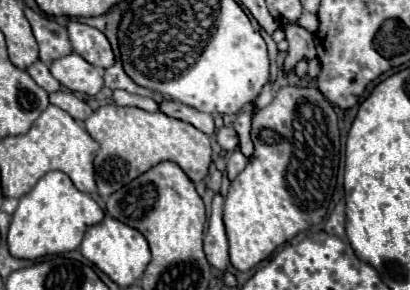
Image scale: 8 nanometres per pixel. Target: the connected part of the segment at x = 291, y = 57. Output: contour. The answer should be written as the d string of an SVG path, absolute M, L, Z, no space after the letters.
M286 23L286 41L288 41L288 53L284 59L284 75L294 71L298 61L306 59L312 61L316 57L314 51L314 35L306 29L298 27L296 23Z

